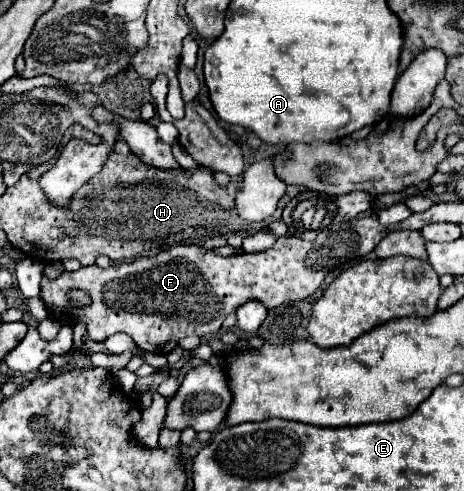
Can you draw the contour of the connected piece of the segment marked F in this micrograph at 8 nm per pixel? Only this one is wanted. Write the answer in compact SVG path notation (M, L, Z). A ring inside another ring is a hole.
M363 216L355 218L349 222L343 222L339 226L331 226L331 230L319 232L317 242L307 242L295 236L283 236L277 238L275 246L257 252L257 254L233 254L233 256L217 256L211 250L205 250L201 246L173 246L169 250L159 252L157 256L151 258L141 258L135 262L123 262L115 264L109 268L99 268L99 266L83 266L77 272L61 272L57 278L43 276L41 280L41 300L45 302L49 316L53 320L67 320L75 322L77 318L85 322L87 336L93 342L103 342L111 334L125 332L129 334L137 348L153 354L163 354L167 356L181 338L185 336L215 336L223 324L223 318L245 304L247 300L261 300L267 308L277 308L287 302L299 302L309 298L325 280L327 270L337 268L337 264L351 262L355 258L361 258L369 254L385 234L391 232L391 228L383 228L375 216ZM73 288L85 290L91 298L91 304L85 306L73 306L69 292Z

